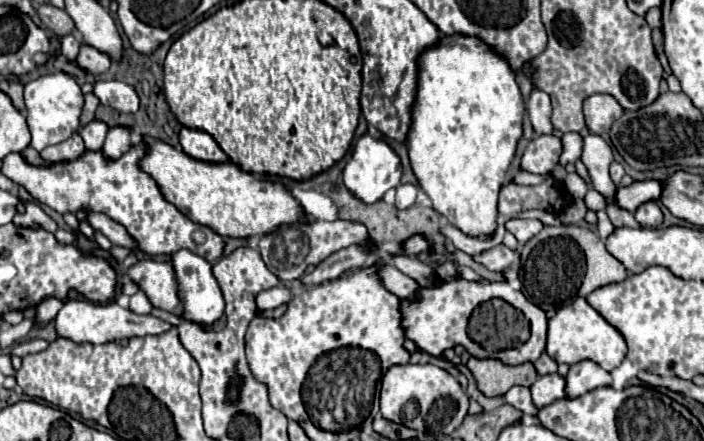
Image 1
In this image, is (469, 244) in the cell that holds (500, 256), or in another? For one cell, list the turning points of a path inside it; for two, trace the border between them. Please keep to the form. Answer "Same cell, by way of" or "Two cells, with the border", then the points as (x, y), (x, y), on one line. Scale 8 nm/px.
Two cells, with the border (473, 257), (486, 253), (486, 250), (494, 249), (494, 246), (499, 246), (500, 244), (503, 244)

